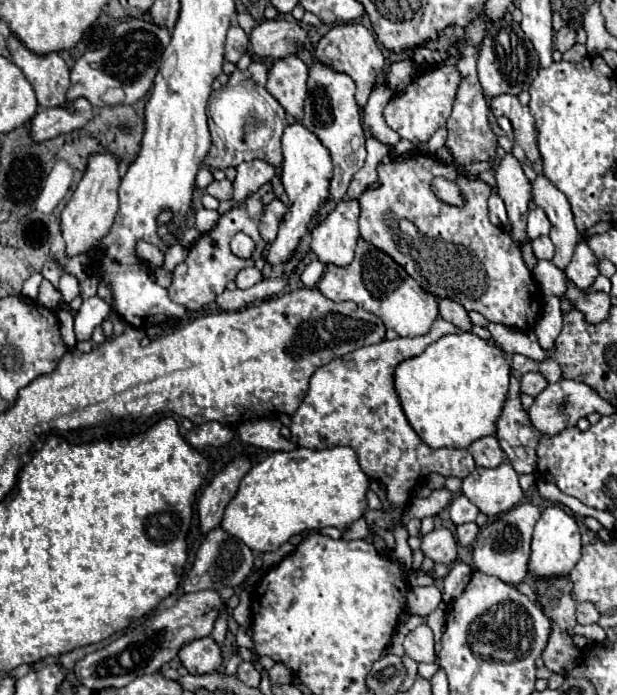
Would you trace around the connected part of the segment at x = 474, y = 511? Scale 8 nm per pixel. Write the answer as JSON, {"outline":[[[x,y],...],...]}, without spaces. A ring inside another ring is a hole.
{"outline":[[[458,495],[456,499],[452,499],[450,503],[450,519],[454,525],[462,525],[462,523],[470,523],[476,521],[478,517],[478,507],[472,505],[464,495]]]}

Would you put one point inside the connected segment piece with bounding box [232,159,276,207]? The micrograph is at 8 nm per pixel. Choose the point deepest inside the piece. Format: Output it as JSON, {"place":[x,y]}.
{"place":[252,175]}

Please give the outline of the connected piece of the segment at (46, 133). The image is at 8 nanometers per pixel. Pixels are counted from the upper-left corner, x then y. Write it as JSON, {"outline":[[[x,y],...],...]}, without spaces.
{"outline":[[[86,99],[72,101],[72,107],[76,109],[74,115],[70,115],[66,109],[40,109],[34,119],[30,121],[30,137],[36,143],[50,141],[62,133],[70,133],[74,129],[80,129],[86,125],[88,119],[92,119],[92,105]]]}

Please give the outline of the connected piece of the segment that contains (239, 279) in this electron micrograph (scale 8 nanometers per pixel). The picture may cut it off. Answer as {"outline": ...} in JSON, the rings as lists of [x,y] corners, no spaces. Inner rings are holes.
{"outline":[[[256,267],[242,269],[242,271],[236,275],[236,285],[238,285],[238,289],[248,289],[248,287],[256,285],[258,281],[262,281],[262,271],[258,271]]]}

